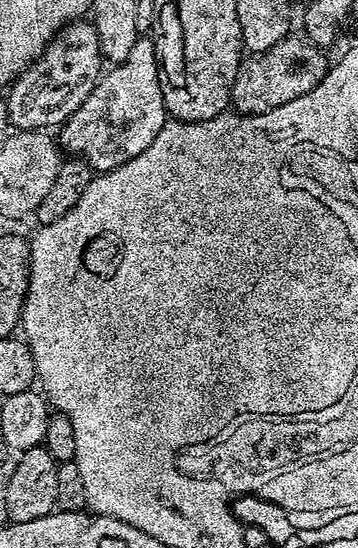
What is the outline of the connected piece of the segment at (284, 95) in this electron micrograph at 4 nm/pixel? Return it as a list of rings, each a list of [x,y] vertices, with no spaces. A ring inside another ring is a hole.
[[[294,37],[277,41],[273,49],[261,51],[244,58],[239,76],[231,90],[233,107],[238,114],[256,115],[265,113],[277,105],[285,105],[305,93],[309,93],[327,76],[329,59],[310,41],[298,43]]]

